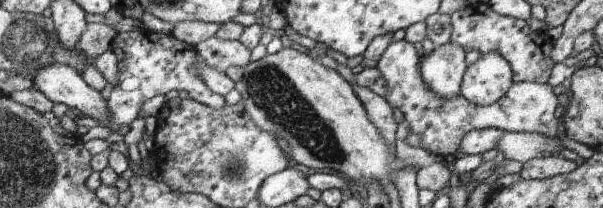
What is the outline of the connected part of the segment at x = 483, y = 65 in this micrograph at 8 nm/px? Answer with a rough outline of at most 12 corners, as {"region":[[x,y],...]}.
{"region":[[486,53],[464,73],[461,95],[476,107],[500,101],[513,70]]}

